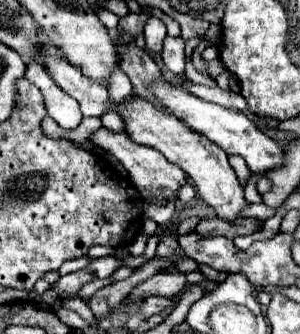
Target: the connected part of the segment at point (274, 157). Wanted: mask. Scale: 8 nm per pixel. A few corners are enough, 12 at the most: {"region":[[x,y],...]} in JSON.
{"region":[[167,80],[153,96],[251,172],[281,166],[283,150],[243,112],[195,98]]}

